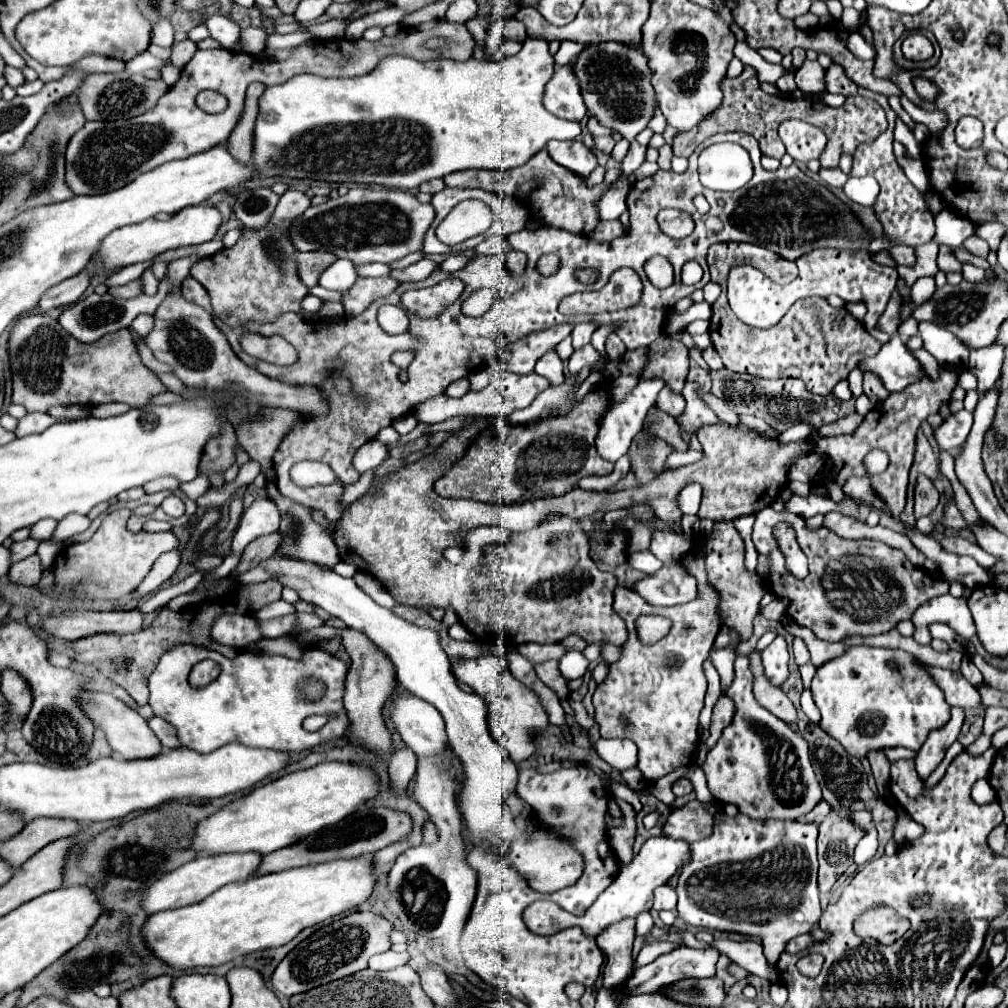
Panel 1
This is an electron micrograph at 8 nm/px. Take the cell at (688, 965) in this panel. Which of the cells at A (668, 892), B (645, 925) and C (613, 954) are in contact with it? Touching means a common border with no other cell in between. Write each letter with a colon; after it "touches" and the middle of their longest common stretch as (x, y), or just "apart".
A: apart
B: apart
C: touches (631, 976)

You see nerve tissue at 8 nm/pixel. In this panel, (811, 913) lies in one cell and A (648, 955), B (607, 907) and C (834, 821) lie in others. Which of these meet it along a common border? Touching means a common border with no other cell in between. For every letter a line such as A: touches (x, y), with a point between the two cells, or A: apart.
A: apart
B: touches (686, 861)
C: touches (817, 859)

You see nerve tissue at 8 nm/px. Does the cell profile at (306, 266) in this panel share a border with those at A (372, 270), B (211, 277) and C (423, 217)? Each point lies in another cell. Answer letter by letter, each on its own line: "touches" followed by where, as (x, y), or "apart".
A: apart
B: touches (298, 273)
C: touches (321, 250)

